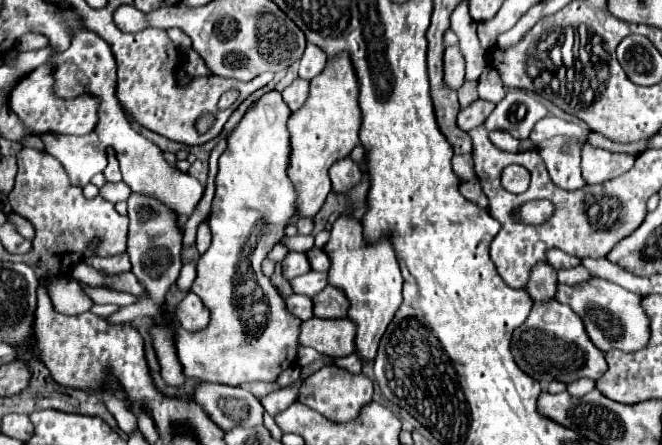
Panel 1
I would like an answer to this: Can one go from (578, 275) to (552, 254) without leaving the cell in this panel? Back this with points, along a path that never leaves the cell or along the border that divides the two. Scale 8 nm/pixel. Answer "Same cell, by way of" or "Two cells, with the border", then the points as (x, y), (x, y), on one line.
Two cells, with the border (557, 270), (572, 269), (573, 267), (582, 264)

